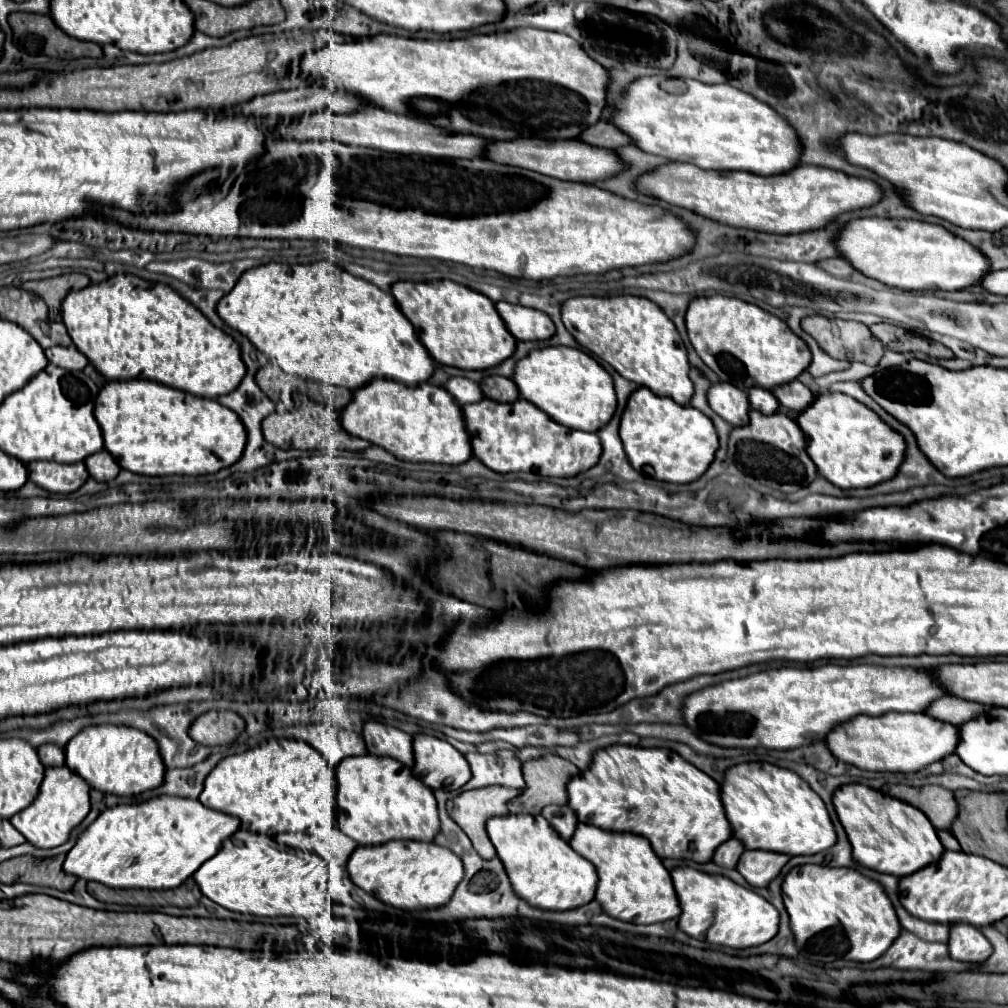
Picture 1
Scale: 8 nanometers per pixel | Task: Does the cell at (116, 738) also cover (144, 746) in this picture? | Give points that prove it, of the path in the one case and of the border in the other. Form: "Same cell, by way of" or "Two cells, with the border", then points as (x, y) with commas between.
Same cell, by way of (142, 736)

